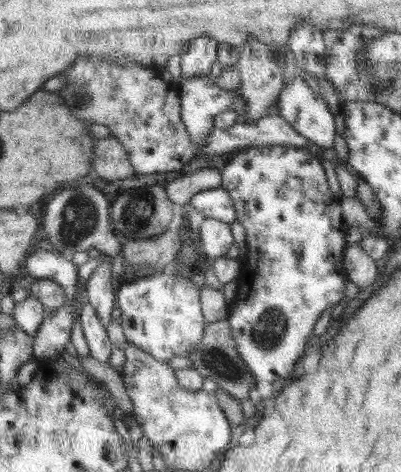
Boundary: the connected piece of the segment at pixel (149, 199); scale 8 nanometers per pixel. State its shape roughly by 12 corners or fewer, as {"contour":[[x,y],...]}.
{"contour":[[165,186],[129,188],[111,205],[124,242],[167,231],[175,204]]}

